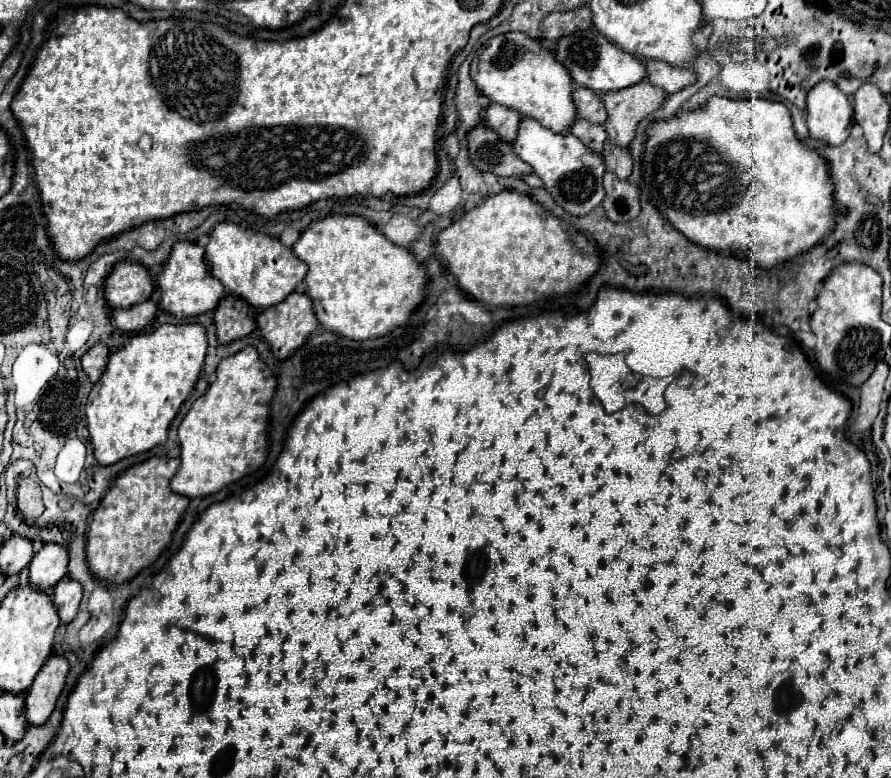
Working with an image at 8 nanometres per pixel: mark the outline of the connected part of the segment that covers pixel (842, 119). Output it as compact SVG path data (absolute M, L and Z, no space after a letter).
M819 81L807 93L809 137L831 147L841 145L853 127L853 105L833 81Z

